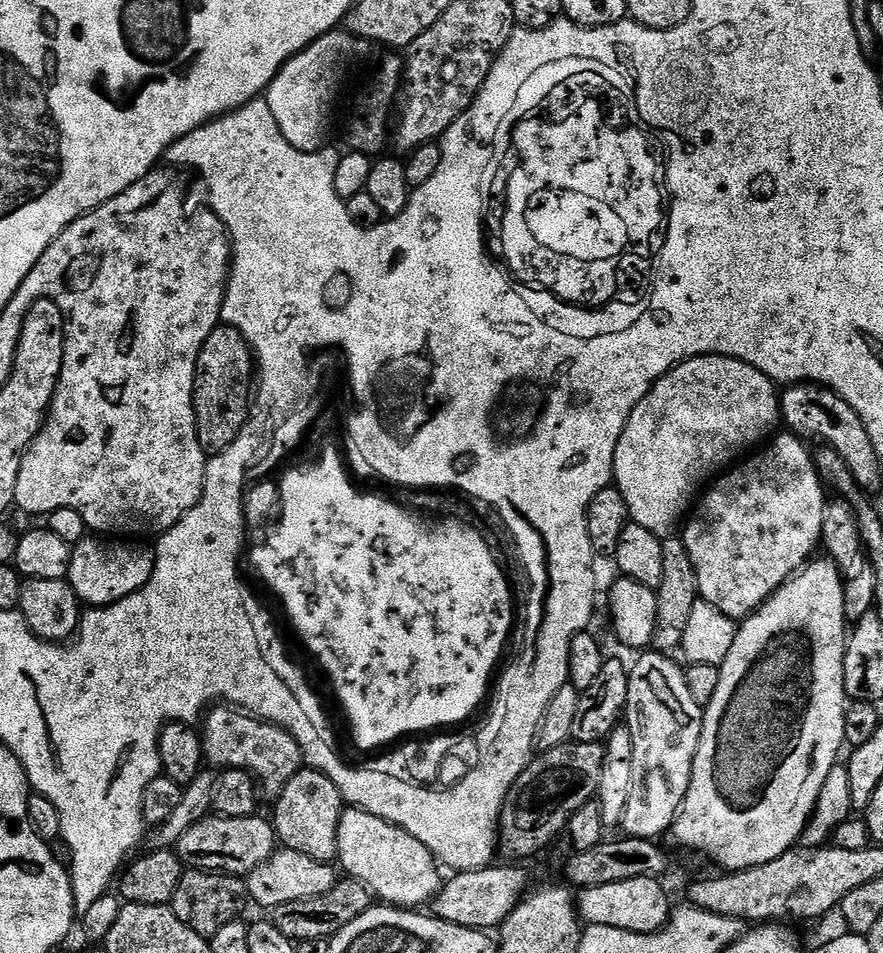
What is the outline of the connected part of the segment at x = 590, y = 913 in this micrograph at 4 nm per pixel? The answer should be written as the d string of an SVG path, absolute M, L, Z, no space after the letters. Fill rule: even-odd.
M647 876L585 888L578 896L578 915L585 925L614 926L627 932L659 932L670 919L670 903L660 883L657 877Z

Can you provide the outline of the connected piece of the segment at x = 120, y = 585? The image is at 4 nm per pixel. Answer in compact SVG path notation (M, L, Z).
M86 538L72 545L67 581L77 598L88 606L103 606L142 590L154 574L156 554L151 547L139 548L136 544L120 538Z

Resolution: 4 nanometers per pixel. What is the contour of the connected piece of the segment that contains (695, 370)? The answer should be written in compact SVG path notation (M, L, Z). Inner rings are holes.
M695 356L694 359L687 360L681 364L677 364L675 368L671 368L670 371L648 391L646 398L642 398L642 402L638 402L638 406L630 414L630 418L622 430L622 438L618 438L618 450L614 450L614 466L612 467L614 487L622 494L622 498L626 498L626 510L628 511L629 521L638 526L646 526L646 530L650 530L658 537L667 537L669 533L671 533L668 531L670 531L676 523L679 525L681 521L689 515L690 509L693 507L694 501L697 499L701 489L703 489L717 473L727 469L729 465L741 455L739 452L742 451L743 448L748 448L747 450L755 449L757 445L773 431L771 428L774 427L775 424L778 424L779 420L780 396L778 395L777 385L769 376L762 374L754 366L750 366L746 362L735 360L729 356Z

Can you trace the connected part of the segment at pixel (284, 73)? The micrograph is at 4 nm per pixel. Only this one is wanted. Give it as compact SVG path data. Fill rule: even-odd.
M333 30L322 38L318 38L310 46L302 49L294 58L290 58L282 66L282 70L272 79L268 87L266 99L270 106L270 114L274 114L274 122L278 122L278 130L290 146L303 152L318 152L325 147L328 131L332 128L332 111L336 108L336 95L340 92L340 83L344 80L344 71L355 56L360 56L366 48L365 41L357 40L347 30Z

